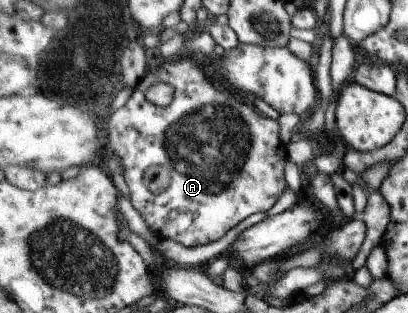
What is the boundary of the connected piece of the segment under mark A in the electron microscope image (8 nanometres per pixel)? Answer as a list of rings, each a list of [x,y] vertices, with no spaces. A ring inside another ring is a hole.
[[[184,56],[175,58],[175,61],[165,61],[156,69],[148,72],[139,83],[133,94],[128,98],[128,101],[123,107],[117,109],[111,114],[109,124],[109,143],[108,149],[113,155],[118,158],[124,170],[124,180],[129,187],[130,198],[135,208],[143,215],[147,224],[156,232],[161,238],[170,238],[183,244],[187,247],[197,247],[201,245],[211,244],[215,241],[221,240],[229,231],[239,226],[246,218],[253,216],[259,212],[268,212],[276,204],[277,200],[283,196],[283,192],[287,190],[287,180],[285,180],[285,166],[287,166],[287,148],[281,140],[281,126],[279,120],[267,118],[264,114],[255,110],[254,106],[249,106],[247,102],[237,100],[231,92],[227,90],[219,90],[203,72],[203,68],[193,60],[193,58],[185,58]],[[158,82],[168,82],[175,87],[174,99],[169,106],[160,107],[147,100],[147,90],[157,84]]]

